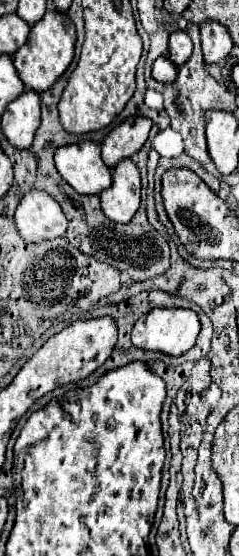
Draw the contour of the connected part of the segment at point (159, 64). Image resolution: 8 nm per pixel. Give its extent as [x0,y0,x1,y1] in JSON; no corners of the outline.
[153,56,177,84]

